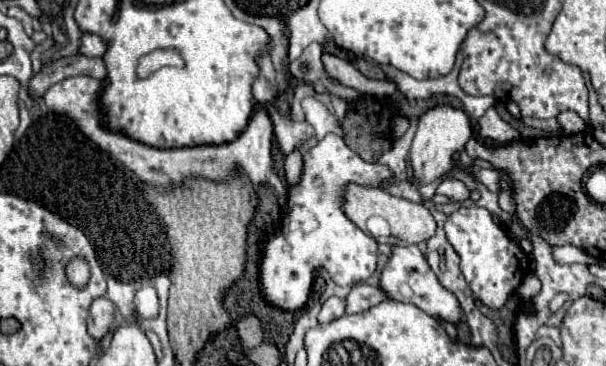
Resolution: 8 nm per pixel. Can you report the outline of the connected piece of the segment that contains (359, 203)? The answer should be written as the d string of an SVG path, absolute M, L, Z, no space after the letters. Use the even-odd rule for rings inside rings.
M347 184L343 192L343 212L363 232L367 232L377 242L385 242L389 246L419 244L423 240L429 240L435 234L435 220L425 206L413 204L403 198L395 198L387 194L383 188ZM380 222L385 222L387 225L380 225Z

